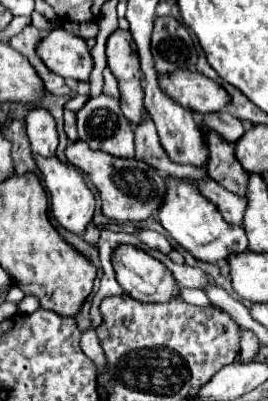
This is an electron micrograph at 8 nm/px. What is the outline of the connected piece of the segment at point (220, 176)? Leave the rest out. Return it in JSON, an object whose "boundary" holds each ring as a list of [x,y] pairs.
{"boundary":[[[208,129],[204,131],[208,135],[208,149],[210,149],[210,167],[208,167],[210,177],[228,191],[245,197],[250,173],[246,173],[244,167],[234,157],[234,145],[226,143]]]}

